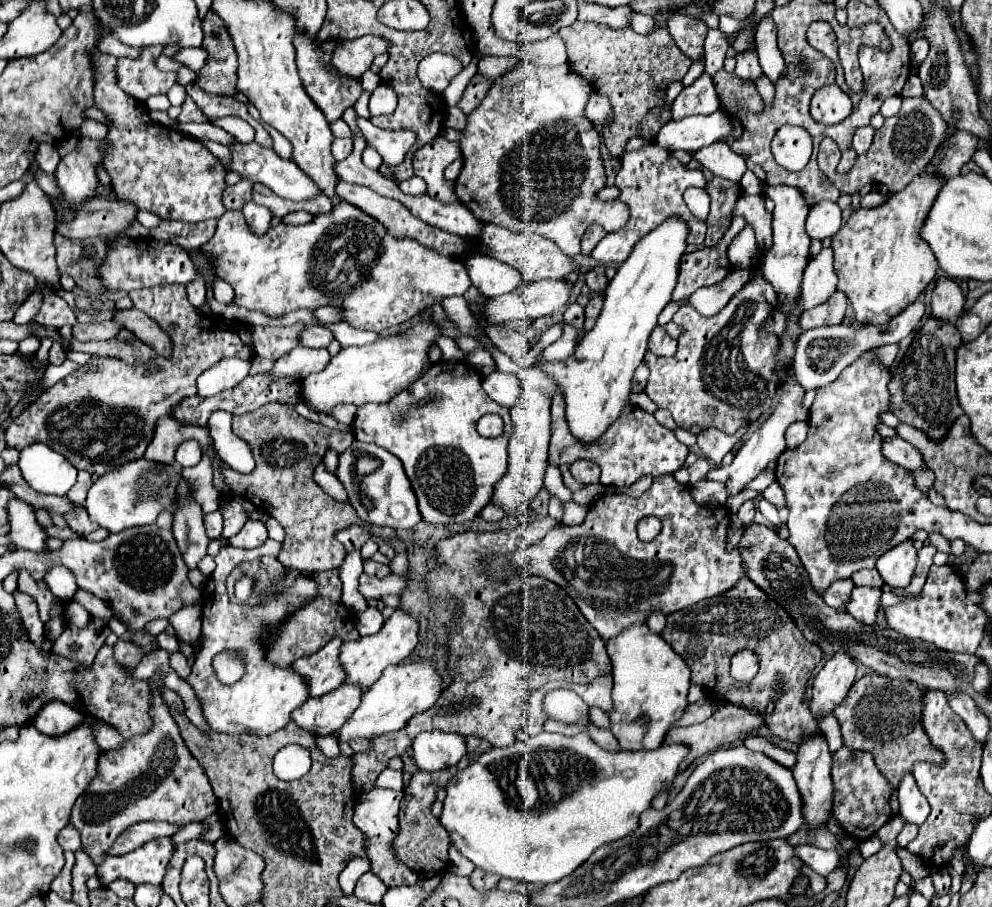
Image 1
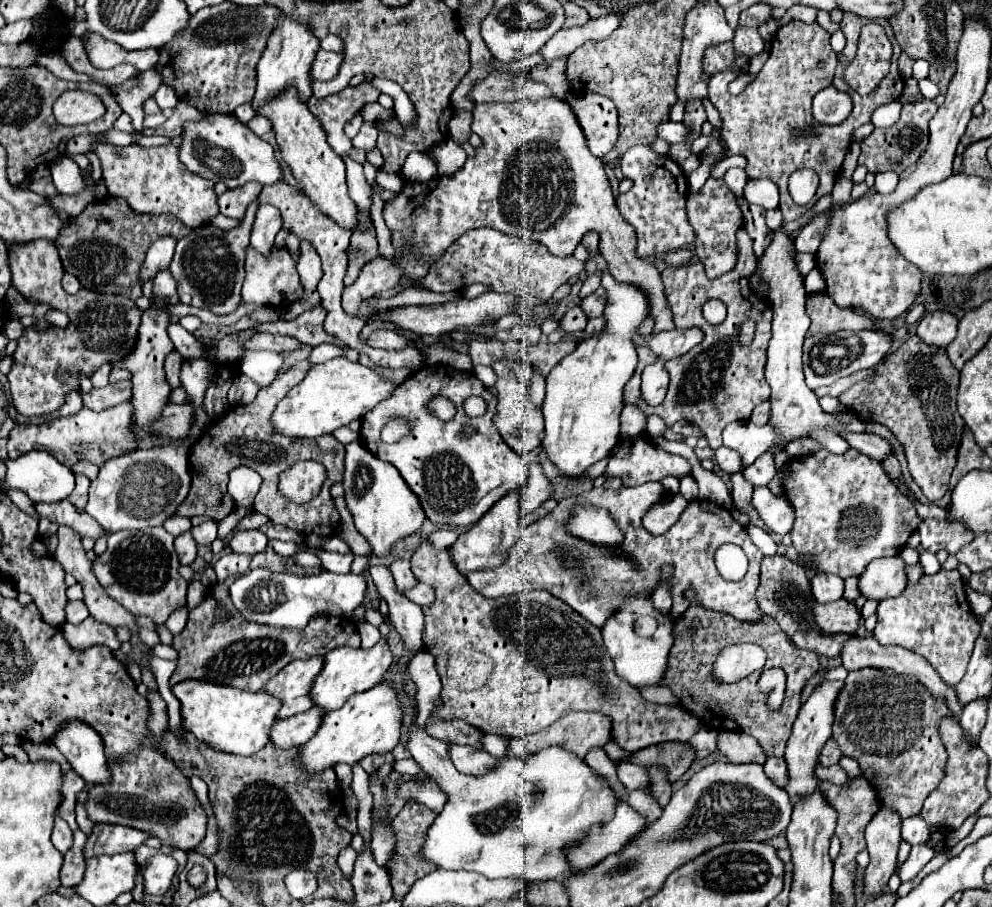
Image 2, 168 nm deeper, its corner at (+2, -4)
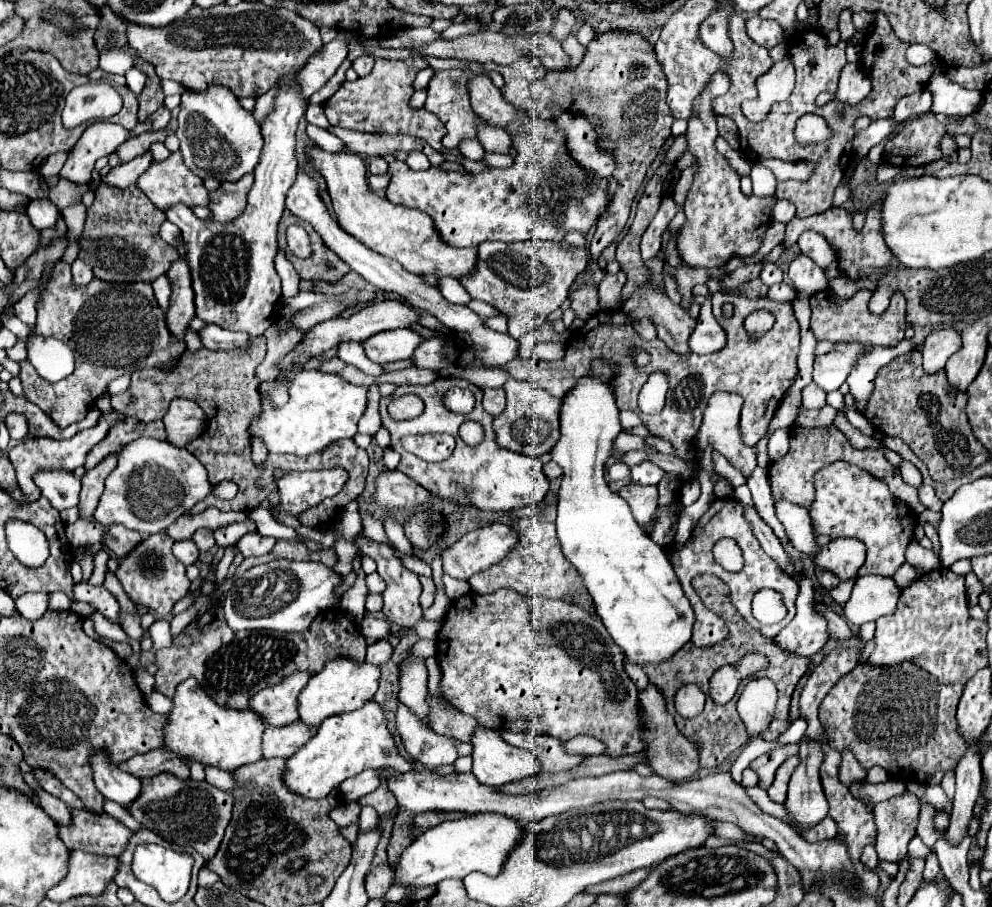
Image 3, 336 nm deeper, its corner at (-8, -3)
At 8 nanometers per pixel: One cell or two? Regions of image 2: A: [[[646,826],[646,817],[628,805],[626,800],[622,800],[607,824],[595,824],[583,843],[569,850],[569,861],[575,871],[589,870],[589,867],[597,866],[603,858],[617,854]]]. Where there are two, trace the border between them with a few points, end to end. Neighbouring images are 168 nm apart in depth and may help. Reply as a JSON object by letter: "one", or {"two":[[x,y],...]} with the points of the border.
{"A":"one"}

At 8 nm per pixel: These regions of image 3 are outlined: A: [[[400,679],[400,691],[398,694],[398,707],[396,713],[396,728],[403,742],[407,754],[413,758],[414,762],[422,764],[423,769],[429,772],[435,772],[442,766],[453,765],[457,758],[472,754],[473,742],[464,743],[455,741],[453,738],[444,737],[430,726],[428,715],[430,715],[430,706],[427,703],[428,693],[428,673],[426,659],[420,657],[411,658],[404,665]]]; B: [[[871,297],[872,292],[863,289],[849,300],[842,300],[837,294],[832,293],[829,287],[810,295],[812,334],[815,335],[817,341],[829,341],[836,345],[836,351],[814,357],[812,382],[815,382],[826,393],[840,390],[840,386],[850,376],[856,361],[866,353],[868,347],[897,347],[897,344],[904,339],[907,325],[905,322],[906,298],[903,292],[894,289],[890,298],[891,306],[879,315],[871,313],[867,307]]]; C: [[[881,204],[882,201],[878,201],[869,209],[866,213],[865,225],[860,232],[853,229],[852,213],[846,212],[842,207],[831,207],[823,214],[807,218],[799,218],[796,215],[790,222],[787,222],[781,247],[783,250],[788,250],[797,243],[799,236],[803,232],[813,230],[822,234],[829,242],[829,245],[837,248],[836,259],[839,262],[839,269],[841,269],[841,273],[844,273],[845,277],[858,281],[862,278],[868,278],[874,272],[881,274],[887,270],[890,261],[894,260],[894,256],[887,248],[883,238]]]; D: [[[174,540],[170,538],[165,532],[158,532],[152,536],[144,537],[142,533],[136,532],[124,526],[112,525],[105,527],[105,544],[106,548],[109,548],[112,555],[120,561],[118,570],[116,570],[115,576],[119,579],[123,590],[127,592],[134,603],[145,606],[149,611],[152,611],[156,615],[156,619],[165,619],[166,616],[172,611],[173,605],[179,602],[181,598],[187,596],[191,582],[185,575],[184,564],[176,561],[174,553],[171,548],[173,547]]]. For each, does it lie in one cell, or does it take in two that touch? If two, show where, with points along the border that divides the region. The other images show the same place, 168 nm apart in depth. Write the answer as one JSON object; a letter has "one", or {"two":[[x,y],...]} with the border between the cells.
{"A":{"two":[[398,701],[405,704],[422,721],[429,725]]},"B":{"two":[[835,344],[837,342],[856,341],[867,347]]},"C":"one","D":{"two":[[144,537],[125,557],[119,560]]}}

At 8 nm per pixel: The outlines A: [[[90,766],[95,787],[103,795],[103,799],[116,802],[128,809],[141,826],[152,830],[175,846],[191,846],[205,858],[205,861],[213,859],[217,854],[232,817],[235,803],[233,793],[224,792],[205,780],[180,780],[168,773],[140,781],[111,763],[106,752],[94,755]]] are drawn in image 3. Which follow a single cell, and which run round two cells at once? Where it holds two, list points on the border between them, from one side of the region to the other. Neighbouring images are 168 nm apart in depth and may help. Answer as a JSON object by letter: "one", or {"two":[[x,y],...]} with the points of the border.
{"A":{"two":[[141,781],[140,793],[128,808]]}}

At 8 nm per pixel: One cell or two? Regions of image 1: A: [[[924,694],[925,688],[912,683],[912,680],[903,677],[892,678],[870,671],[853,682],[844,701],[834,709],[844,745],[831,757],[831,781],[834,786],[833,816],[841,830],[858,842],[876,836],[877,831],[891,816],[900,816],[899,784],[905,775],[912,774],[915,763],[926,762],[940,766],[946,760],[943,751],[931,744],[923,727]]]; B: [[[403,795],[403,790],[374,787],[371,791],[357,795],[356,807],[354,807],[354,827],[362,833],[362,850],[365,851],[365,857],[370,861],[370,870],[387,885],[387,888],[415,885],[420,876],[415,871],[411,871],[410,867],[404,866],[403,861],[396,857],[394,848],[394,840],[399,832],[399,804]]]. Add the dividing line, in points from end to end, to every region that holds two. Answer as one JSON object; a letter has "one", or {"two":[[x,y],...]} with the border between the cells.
{"A":{"two":[[844,746],[866,751],[872,757],[876,768],[892,787],[889,797],[892,815]]},"B":"one"}

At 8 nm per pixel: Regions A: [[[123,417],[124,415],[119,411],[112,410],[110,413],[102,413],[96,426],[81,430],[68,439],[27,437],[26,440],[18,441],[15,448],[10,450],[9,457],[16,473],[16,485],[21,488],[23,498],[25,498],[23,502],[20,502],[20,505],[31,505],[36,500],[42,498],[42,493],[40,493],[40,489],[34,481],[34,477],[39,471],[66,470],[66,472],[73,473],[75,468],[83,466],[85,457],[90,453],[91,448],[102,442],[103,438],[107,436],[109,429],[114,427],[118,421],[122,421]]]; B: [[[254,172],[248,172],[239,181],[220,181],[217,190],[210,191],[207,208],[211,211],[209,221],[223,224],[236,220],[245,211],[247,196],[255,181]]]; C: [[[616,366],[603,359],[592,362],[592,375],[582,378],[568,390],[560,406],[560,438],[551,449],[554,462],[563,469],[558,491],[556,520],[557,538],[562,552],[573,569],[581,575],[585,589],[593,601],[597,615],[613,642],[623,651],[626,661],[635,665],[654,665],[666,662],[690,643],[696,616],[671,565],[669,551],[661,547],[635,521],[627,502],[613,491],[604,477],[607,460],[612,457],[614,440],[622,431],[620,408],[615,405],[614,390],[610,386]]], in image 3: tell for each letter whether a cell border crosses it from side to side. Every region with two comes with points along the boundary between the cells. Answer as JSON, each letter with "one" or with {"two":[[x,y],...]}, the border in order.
{"A":"one","B":"one","C":"one"}

